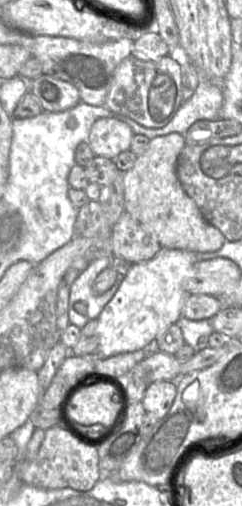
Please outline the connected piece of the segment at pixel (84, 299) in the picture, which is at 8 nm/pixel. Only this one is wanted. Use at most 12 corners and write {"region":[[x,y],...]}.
{"region":[[111,258],[91,262],[69,293],[70,324],[82,329],[97,319],[125,276],[97,295],[92,285]]}

